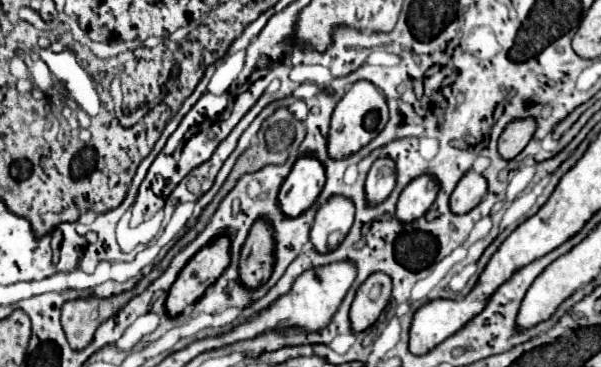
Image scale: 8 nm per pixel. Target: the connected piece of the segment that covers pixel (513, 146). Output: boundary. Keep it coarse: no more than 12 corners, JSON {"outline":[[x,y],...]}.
{"outline":[[533,117],[511,121],[499,137],[499,153],[513,159],[531,141]]}

